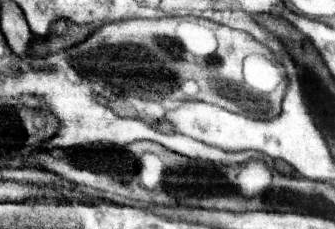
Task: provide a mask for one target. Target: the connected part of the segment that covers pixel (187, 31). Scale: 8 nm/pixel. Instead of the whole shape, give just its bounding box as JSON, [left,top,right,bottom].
[66,17,286,117]

